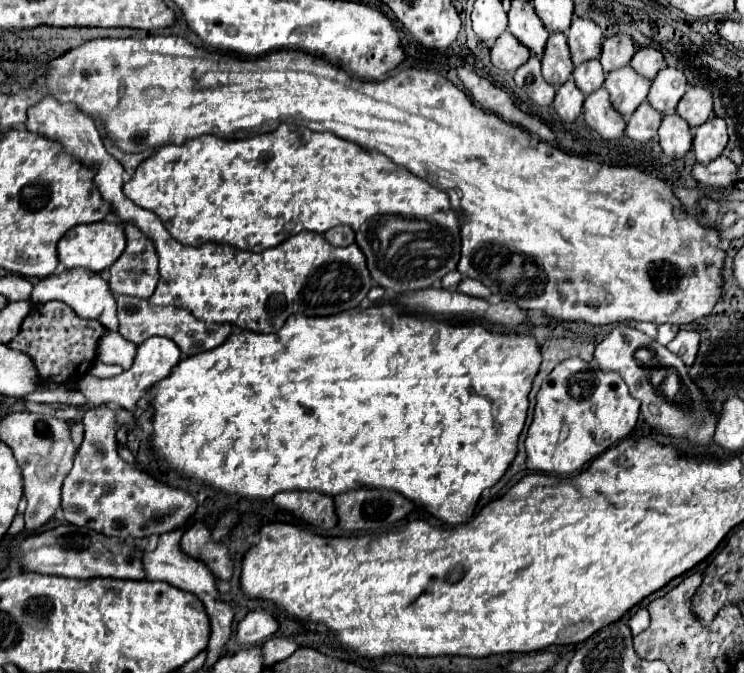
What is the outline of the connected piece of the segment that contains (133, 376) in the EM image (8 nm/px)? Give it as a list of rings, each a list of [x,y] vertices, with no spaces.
[[[152,336],[148,340],[144,340],[138,350],[136,350],[136,358],[134,358],[134,364],[130,370],[122,372],[120,376],[114,376],[114,378],[106,378],[106,380],[100,380],[100,378],[94,378],[94,376],[84,376],[82,382],[80,382],[80,392],[88,398],[88,404],[96,406],[96,404],[102,404],[102,402],[114,402],[126,410],[130,410],[132,414],[136,414],[136,404],[138,400],[152,388],[156,386],[160,380],[164,380],[166,376],[170,376],[170,368],[174,368],[174,364],[178,364],[180,360],[180,350],[178,346],[168,340],[168,338],[158,338],[158,336]]]

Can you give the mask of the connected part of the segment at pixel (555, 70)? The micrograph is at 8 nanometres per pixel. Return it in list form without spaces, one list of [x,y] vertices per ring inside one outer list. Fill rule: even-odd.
[[[552,32],[548,42],[546,42],[546,50],[542,56],[542,76],[548,84],[552,84],[554,88],[562,86],[570,74],[572,74],[574,66],[570,60],[570,52],[568,52],[568,44],[566,44],[566,34],[562,32]]]

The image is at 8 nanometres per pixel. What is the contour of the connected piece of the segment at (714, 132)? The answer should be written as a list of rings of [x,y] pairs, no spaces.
[[[712,116],[708,122],[698,126],[694,130],[694,154],[696,162],[708,164],[716,156],[722,154],[728,142],[728,132],[726,132],[726,122],[718,116]]]

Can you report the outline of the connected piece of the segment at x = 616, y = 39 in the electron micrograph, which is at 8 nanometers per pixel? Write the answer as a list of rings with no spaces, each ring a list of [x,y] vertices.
[[[614,34],[602,44],[602,68],[604,72],[612,72],[616,68],[626,66],[634,56],[634,42],[628,34]]]

